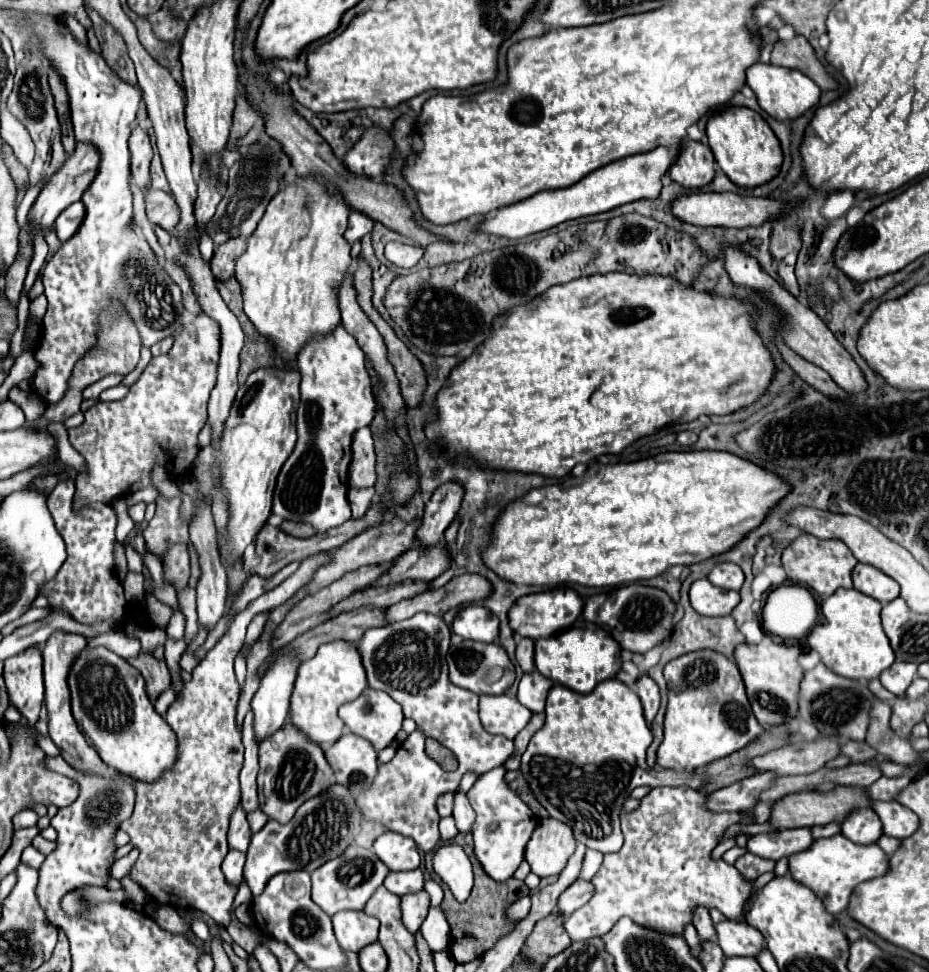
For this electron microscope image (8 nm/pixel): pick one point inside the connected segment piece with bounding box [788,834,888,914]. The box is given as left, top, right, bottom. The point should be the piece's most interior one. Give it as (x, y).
(831, 867)

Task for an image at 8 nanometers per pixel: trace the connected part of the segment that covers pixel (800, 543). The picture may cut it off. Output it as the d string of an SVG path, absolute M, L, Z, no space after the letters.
M802 534L798 536L788 548L784 548L782 554L782 566L788 574L788 578L794 584L802 584L816 594L834 594L838 588L852 588L852 570L858 564L850 548L842 544L842 540L820 540L814 538L812 534Z

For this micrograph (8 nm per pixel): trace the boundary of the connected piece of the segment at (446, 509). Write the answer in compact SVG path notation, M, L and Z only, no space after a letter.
M444 484L426 502L422 522L416 530L418 546L436 546L444 538L444 530L454 522L458 512L458 500L462 500L462 488L458 484Z

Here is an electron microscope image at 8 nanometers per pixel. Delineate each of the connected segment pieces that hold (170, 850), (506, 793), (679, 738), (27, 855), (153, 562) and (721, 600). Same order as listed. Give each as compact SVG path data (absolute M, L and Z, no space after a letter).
M324 552L324 554L318 554L310 560L304 560L300 564L300 568L288 580L284 580L274 590L270 590L270 592L262 594L260 598L256 598L254 602L250 602L250 606L234 618L226 636L192 670L192 680L184 682L180 696L166 710L164 718L178 736L178 746L180 746L178 764L174 764L174 768L170 768L170 772L166 772L166 776L162 776L162 780L153 783L140 782L132 780L132 778L126 780L134 786L136 793L134 810L132 816L128 820L120 822L118 828L124 830L130 836L130 844L140 850L140 858L130 868L128 876L140 888L144 888L146 894L158 904L166 904L172 908L184 908L184 910L194 908L194 910L206 912L208 916L212 916L222 926L230 926L230 922L232 922L232 916L224 916L224 912L228 914L232 910L236 888L226 884L226 878L220 870L220 864L222 864L229 848L227 832L230 817L240 804L239 773L242 762L244 762L242 732L238 730L238 724L236 724L236 708L238 708L240 688L238 688L238 682L234 676L234 658L244 644L244 636L246 636L246 628L248 628L250 620L260 612L266 612L266 610L272 610L272 608L284 604L290 596L294 596L294 592L302 584L306 584L306 580L312 576L314 568L318 568L318 564L324 564L326 560L330 560L330 552Z
M498 766L486 774L480 774L472 790L468 792L468 800L476 812L476 824L474 824L474 852L484 866L486 874L492 880L504 882L508 880L520 862L524 860L524 848L530 840L532 830L538 824L538 818L532 814L532 810L520 800L516 792L508 788L504 782L504 766Z
M710 648L688 652L664 668L668 680L668 710L664 742L658 748L658 766L672 770L696 770L718 758L742 750L758 736L762 726L754 720L744 682L736 662Z
M28 846L28 848L24 848L24 852L22 852L22 862L26 862L28 866L32 866L32 868L40 868L42 866L42 862L46 860L46 856L42 854L42 852L38 852L34 846Z
M146 552L144 562L146 562L146 566L148 566L150 574L152 574L152 580L154 580L156 588L164 588L164 586L166 586L166 582L164 582L164 578L162 578L162 564L160 564L160 560L158 560L158 558L154 558L150 552Z
M700 578L690 586L690 604L702 616L728 616L738 602L738 592L720 590L706 578Z

